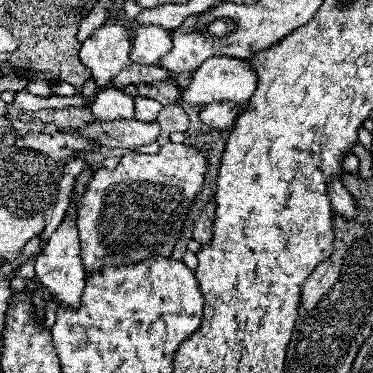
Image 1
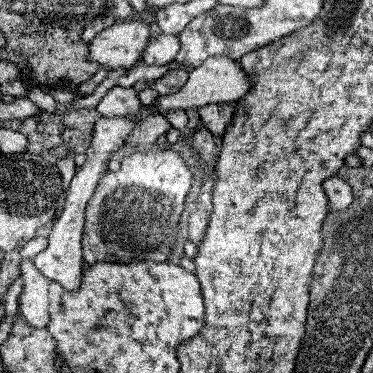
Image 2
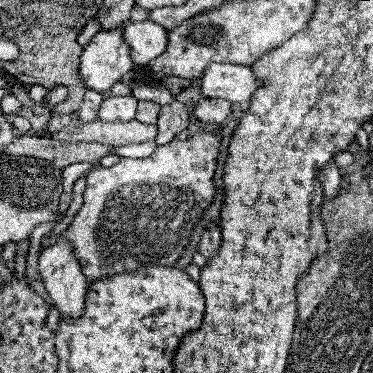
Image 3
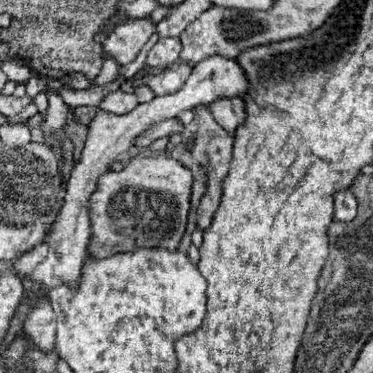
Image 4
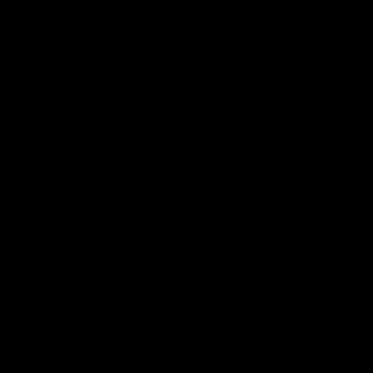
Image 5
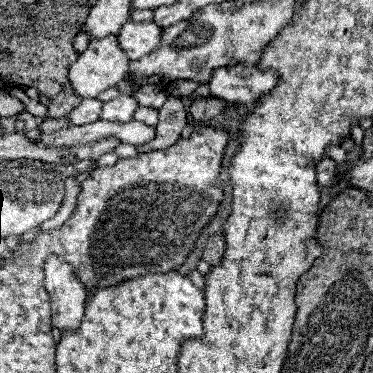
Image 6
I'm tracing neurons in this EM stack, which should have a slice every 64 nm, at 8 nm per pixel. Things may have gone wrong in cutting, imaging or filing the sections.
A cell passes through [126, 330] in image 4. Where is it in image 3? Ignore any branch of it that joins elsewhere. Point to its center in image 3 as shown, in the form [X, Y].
[120, 354]

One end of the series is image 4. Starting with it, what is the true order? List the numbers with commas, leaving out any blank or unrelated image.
4, 2, 1, 3, 6

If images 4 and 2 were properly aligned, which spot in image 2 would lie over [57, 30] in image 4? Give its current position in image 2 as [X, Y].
[47, 27]

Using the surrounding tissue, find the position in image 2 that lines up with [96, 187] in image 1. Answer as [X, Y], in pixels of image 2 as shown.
[96, 191]

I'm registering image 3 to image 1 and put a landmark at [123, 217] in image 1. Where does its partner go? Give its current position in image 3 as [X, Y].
[125, 222]

